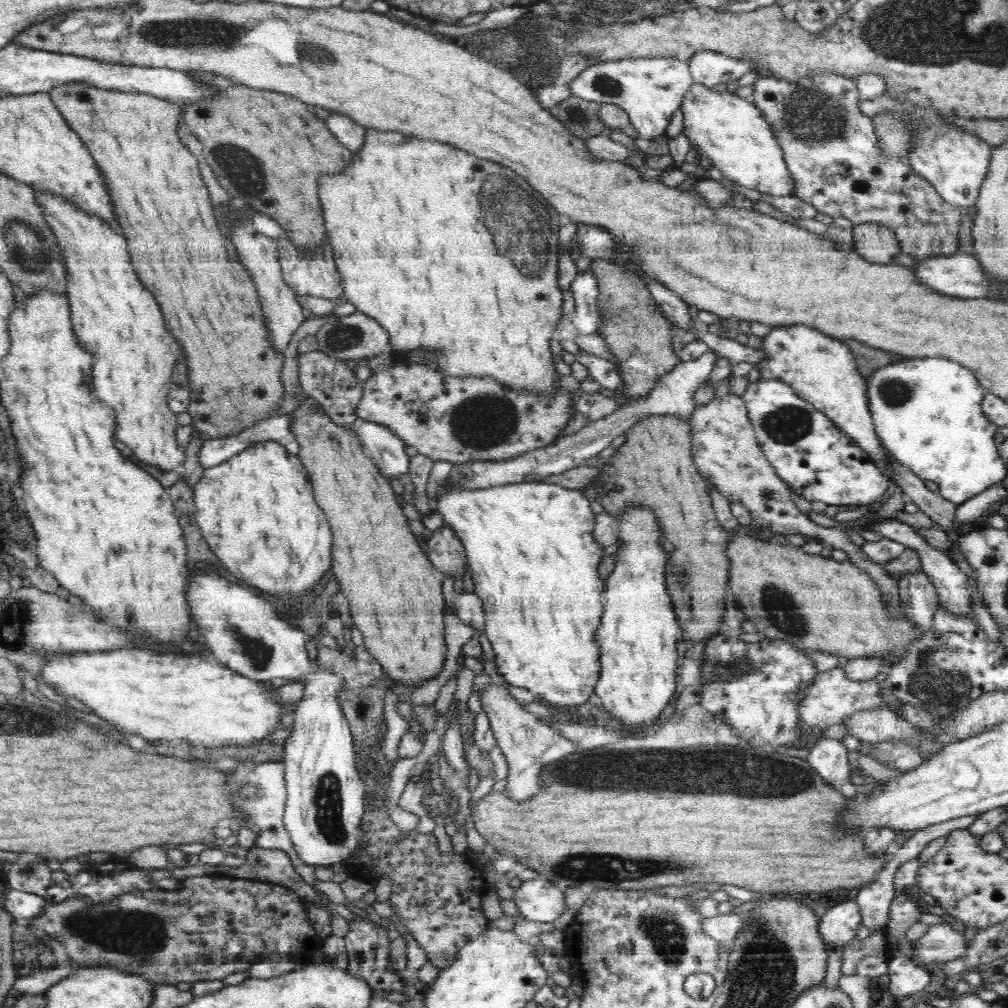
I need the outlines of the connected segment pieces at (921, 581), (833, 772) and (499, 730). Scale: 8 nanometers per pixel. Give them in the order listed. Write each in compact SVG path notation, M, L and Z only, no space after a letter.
M922 568L915 573L900 575L897 585L902 609L906 611L909 620L913 620L926 632L932 627L937 610L941 608L934 584Z
M820 738L809 750L807 758L812 769L820 775L824 784L841 790L842 783L849 779L852 769L849 767L848 750L841 740Z
M490 681L481 696L481 703L489 718L497 745L508 763L505 786L508 795L516 799L532 798L532 794L540 791L540 774L544 766L574 753L574 748L578 745L564 738L555 728L548 726L544 719L526 712L521 704L508 693L508 687L502 684L493 684Z

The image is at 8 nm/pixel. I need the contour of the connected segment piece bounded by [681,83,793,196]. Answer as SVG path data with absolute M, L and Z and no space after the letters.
M692 83L681 101L684 132L726 178L760 193L793 194L793 182L777 146L777 138L756 105L728 91L712 92L703 83Z

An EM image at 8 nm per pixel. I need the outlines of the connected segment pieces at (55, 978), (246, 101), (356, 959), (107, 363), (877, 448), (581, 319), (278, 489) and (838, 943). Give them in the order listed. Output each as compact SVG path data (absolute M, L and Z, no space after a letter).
M70 960L65 965L52 967L33 975L19 975L14 981L14 990L20 992L21 996L26 994L40 994L48 990L53 984L65 979L76 968Z
M190 70L186 73L195 84L205 86L213 95L184 103L181 106L182 122L189 133L201 142L205 159L228 194L238 202L244 200L256 211L260 210L275 219L287 234L285 238L304 251L311 251L329 242L317 193L317 178L324 173L340 171L349 163L354 152L336 138L324 120L312 113L308 103L297 97L266 89L253 89L226 76L212 74L211 71Z
M355 916L356 919L349 922L350 932L345 936L345 951L348 953L347 973L366 982L374 991L403 992L404 976L407 973L398 975L388 969L388 964L391 963L390 952L394 949L394 935L388 932L386 922L374 927L365 917Z
M34 189L33 194L44 213L45 224L52 229L57 248L60 248L72 326L84 348L95 354L92 389L100 403L115 408L116 420L120 424L120 434L115 434L115 438L120 438L120 445L126 452L163 473L182 471L186 460L185 446L175 436L177 418L169 410L167 396L172 386L172 368L178 360L185 360L186 357L182 353L182 346L176 343L175 336L168 333L160 305L137 277L130 262L127 240L106 219L76 207L66 195L44 189Z
M804 325L790 326L788 329L772 327L772 331L762 338L762 348L759 351L764 355L764 358L762 362L752 364L752 366L760 369L761 378L783 380L784 383L795 388L796 395L807 400L812 404L812 407L822 411L824 415L828 416L828 419L833 420L840 429L846 431L866 451L867 456L871 458L876 467L884 470L882 462L888 460L891 454L881 444L880 437L876 435L876 430L873 428L873 421L869 413L869 399L865 392L868 379L858 373L853 354L850 353L843 341L825 336Z
M589 270L580 272L571 282L575 300L572 322L581 334L595 334L597 330L597 282Z
M270 440L254 444L223 464L204 470L203 477L192 488L197 525L227 572L286 602L298 617L306 609L298 604L300 596L316 588L332 568L332 529L315 501L312 484L302 466L299 455L290 456L282 444Z
M848 900L836 904L820 918L818 931L827 951L840 950L850 940L856 939L856 934L862 926L862 915L856 900Z

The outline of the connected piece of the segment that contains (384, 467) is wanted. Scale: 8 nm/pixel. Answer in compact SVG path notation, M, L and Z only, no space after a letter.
M357 419L354 432L373 460L381 476L400 478L411 470L411 457L406 453L407 444L392 430L376 422Z

